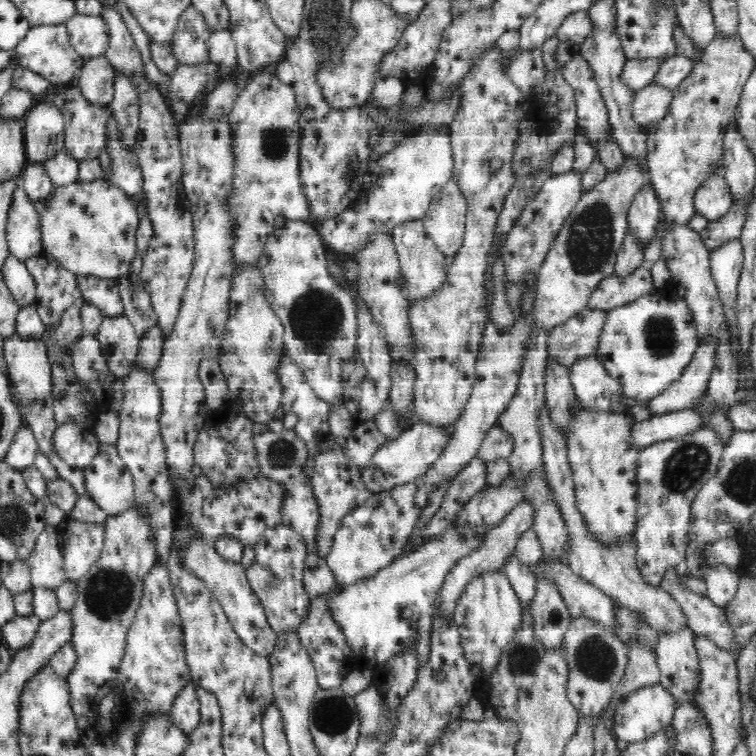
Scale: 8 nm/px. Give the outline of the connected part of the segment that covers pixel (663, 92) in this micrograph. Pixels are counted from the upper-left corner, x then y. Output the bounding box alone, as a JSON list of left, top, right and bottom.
[631,82,673,133]

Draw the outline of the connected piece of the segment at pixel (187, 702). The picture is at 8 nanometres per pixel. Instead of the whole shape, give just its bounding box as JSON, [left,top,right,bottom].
[171,680,200,735]

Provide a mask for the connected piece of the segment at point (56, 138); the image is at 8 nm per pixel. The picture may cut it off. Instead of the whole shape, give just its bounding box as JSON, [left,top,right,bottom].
[23,102,66,164]

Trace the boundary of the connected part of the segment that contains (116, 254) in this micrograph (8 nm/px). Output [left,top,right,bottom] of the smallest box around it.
[38,178,140,281]

